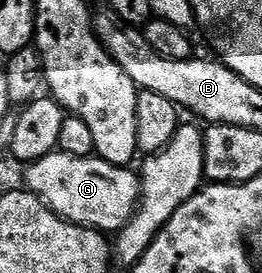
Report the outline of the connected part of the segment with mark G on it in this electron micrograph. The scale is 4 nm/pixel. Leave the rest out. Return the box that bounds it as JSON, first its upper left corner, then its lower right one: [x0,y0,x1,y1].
[24,151,139,234]

